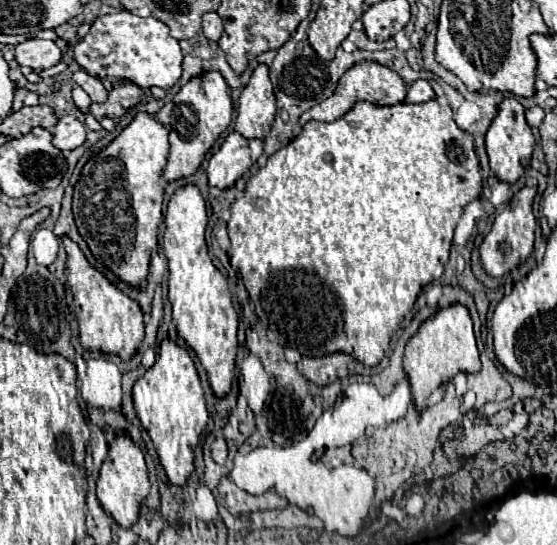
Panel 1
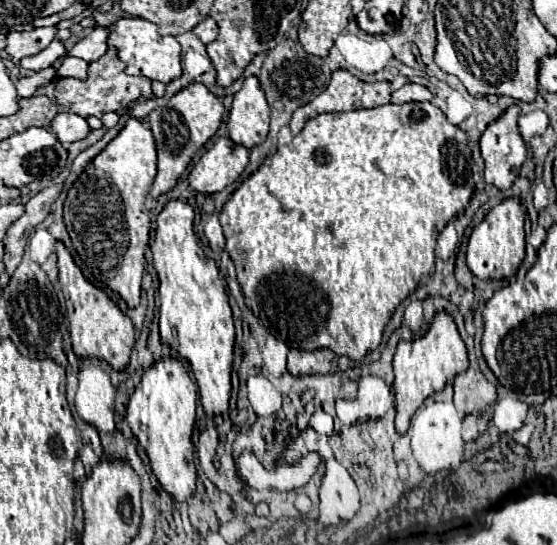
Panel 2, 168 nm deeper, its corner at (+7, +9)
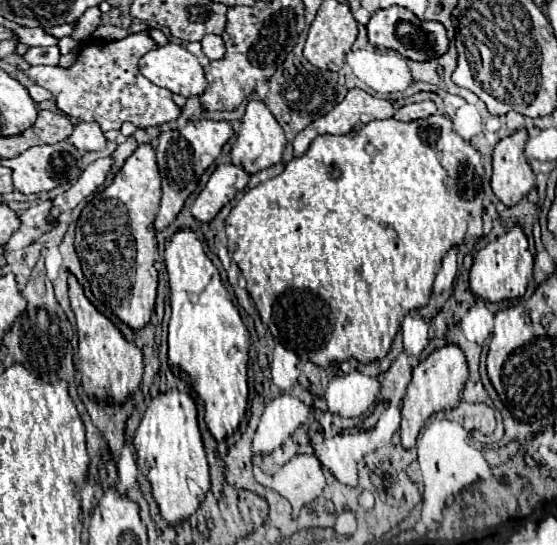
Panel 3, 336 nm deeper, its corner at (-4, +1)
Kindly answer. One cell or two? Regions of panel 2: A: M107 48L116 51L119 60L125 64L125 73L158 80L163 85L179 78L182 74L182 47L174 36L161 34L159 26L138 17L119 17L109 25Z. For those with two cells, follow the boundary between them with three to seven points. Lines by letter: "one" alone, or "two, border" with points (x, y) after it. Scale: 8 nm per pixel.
A: one

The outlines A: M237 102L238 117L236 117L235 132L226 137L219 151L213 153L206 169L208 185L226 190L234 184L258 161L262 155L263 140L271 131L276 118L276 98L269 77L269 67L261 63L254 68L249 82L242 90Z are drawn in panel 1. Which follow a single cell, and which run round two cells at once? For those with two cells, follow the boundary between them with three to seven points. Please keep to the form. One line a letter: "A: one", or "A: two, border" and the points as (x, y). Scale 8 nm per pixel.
A: two, border (235, 132), (239, 132), (245, 138), (259, 138), (262, 140)

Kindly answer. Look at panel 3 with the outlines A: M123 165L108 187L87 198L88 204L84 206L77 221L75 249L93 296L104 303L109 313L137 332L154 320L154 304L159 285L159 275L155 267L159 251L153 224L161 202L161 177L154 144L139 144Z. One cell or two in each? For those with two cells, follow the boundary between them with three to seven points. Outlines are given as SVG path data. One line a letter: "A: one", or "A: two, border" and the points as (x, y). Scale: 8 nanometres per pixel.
A: one

